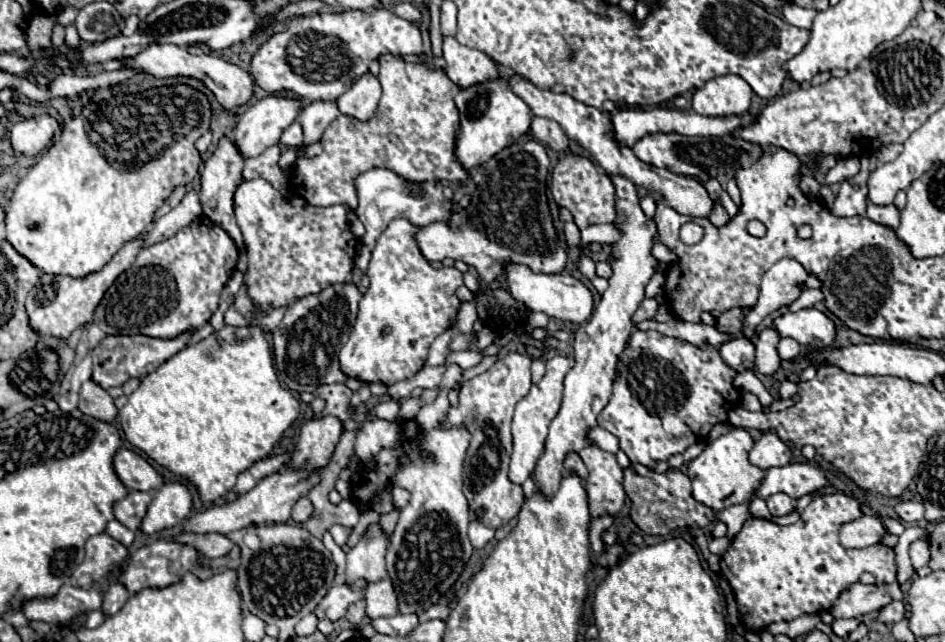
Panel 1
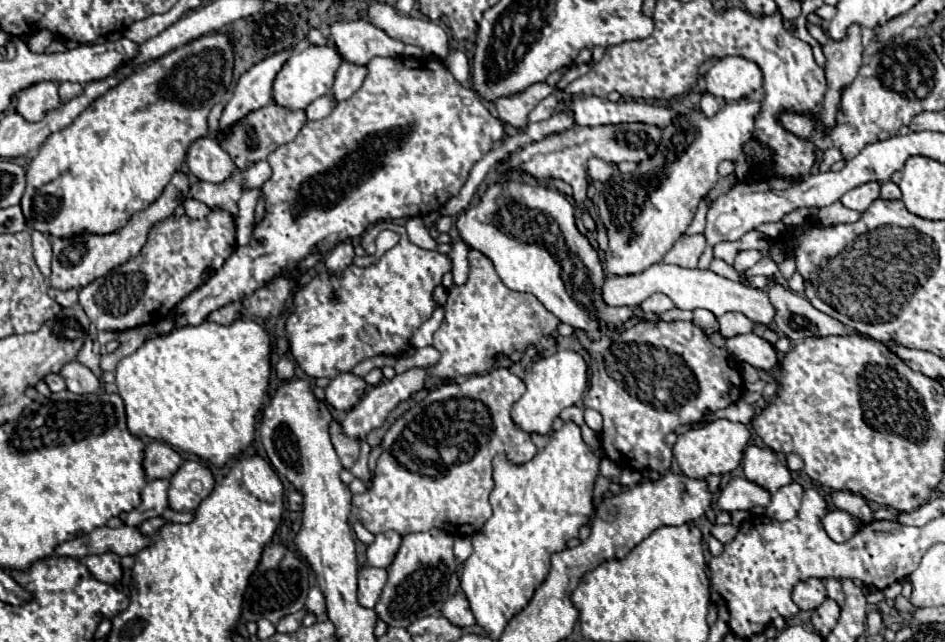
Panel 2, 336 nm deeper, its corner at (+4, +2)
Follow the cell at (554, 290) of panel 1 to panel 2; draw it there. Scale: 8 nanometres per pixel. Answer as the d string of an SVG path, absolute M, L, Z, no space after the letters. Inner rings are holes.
M657 263L657 265L651 265L645 273L639 273L637 277L607 277L603 283L603 289L601 289L603 301L611 307L621 307L621 305L637 307L641 301L645 301L653 293L665 293L679 309L693 311L697 307L703 307L703 309L711 311L715 317L721 317L723 313L739 311L753 323L759 323L765 327L773 325L773 321L775 321L775 307L769 301L765 291L753 289L753 287L737 283L737 281L729 281L711 271L683 269L677 265Z

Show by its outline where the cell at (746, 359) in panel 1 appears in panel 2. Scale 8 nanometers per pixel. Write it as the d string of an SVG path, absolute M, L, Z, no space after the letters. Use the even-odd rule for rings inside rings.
M725 313L717 321L719 321L719 331L725 339L753 331L753 323L743 313Z

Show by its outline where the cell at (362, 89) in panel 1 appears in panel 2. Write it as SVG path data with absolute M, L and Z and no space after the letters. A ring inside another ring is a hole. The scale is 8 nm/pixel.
M365 19L333 23L331 41L335 43L343 61L353 65L365 65L373 57L403 55L401 41L393 41L381 29L375 29L375 25L371 25Z

